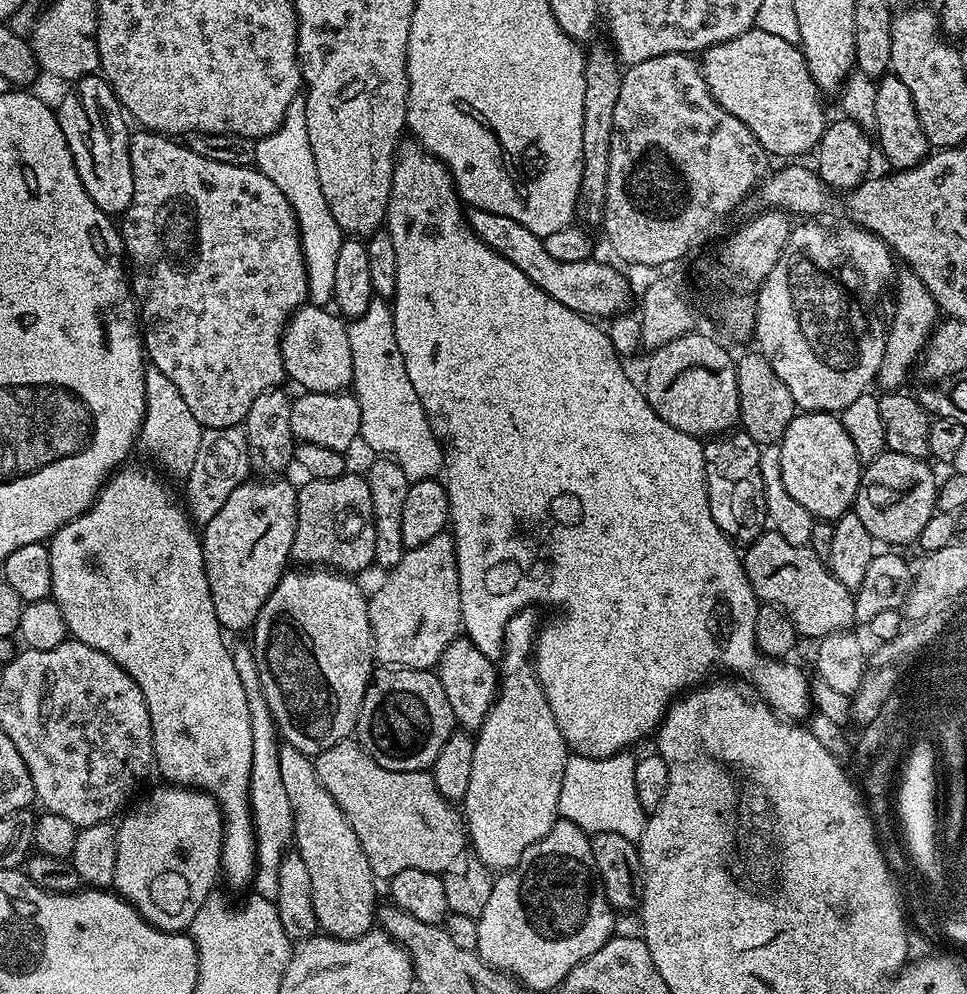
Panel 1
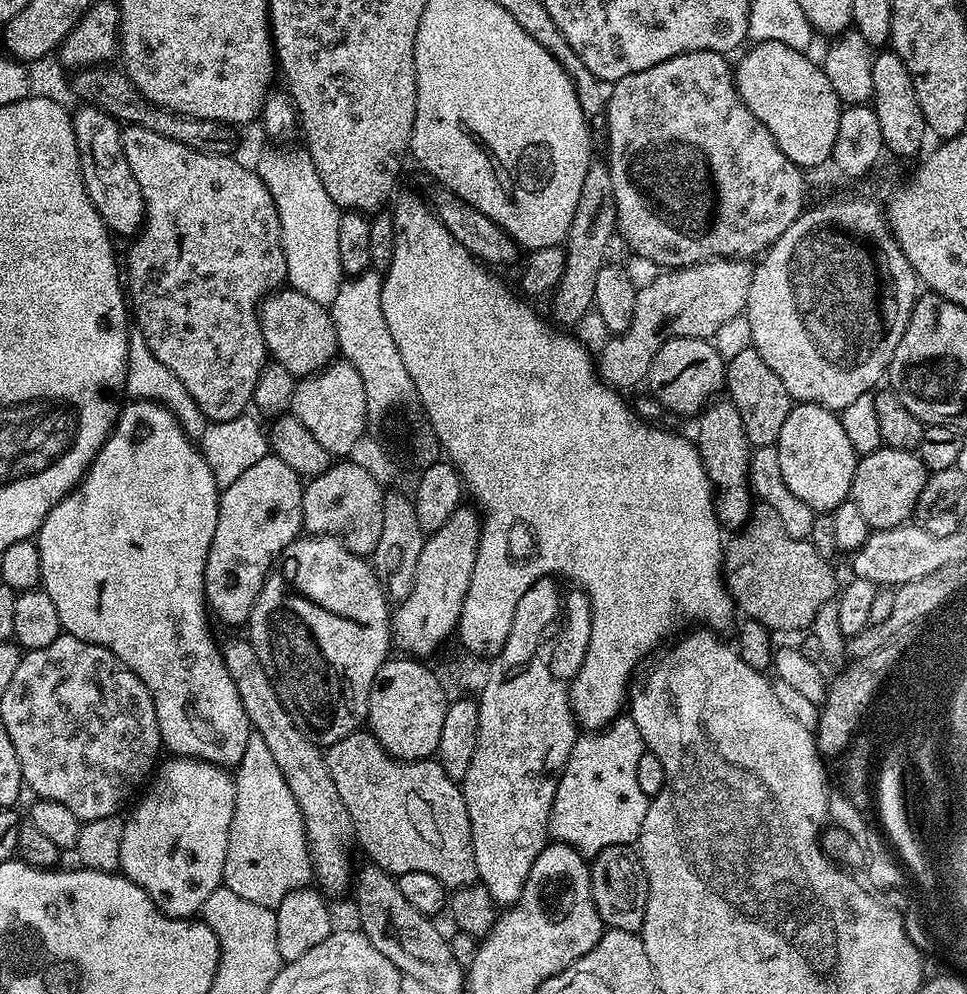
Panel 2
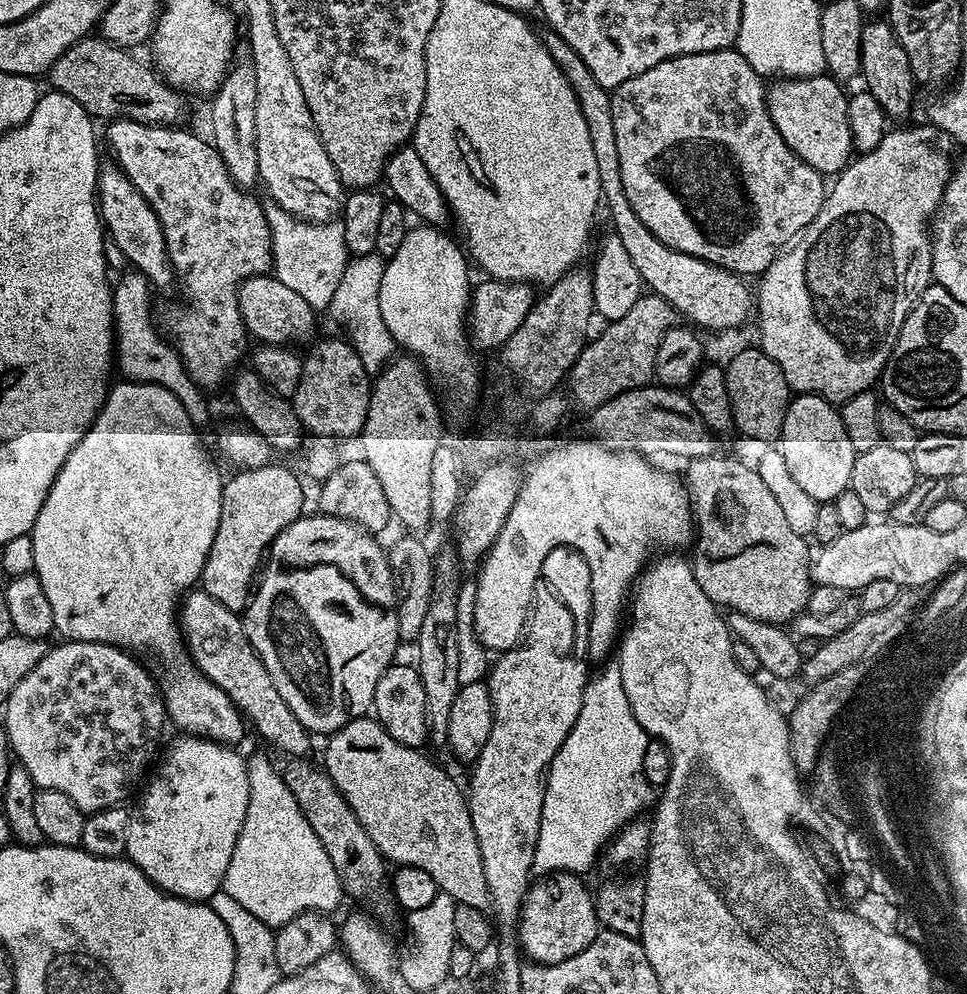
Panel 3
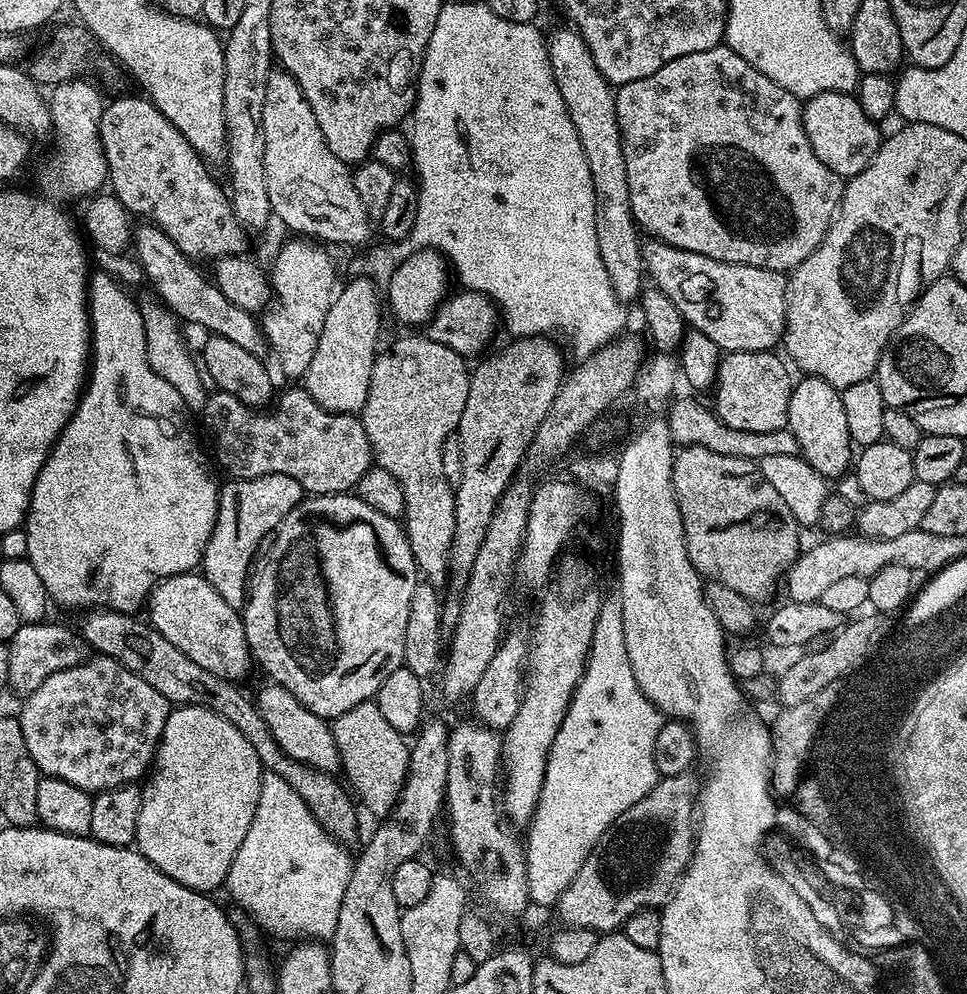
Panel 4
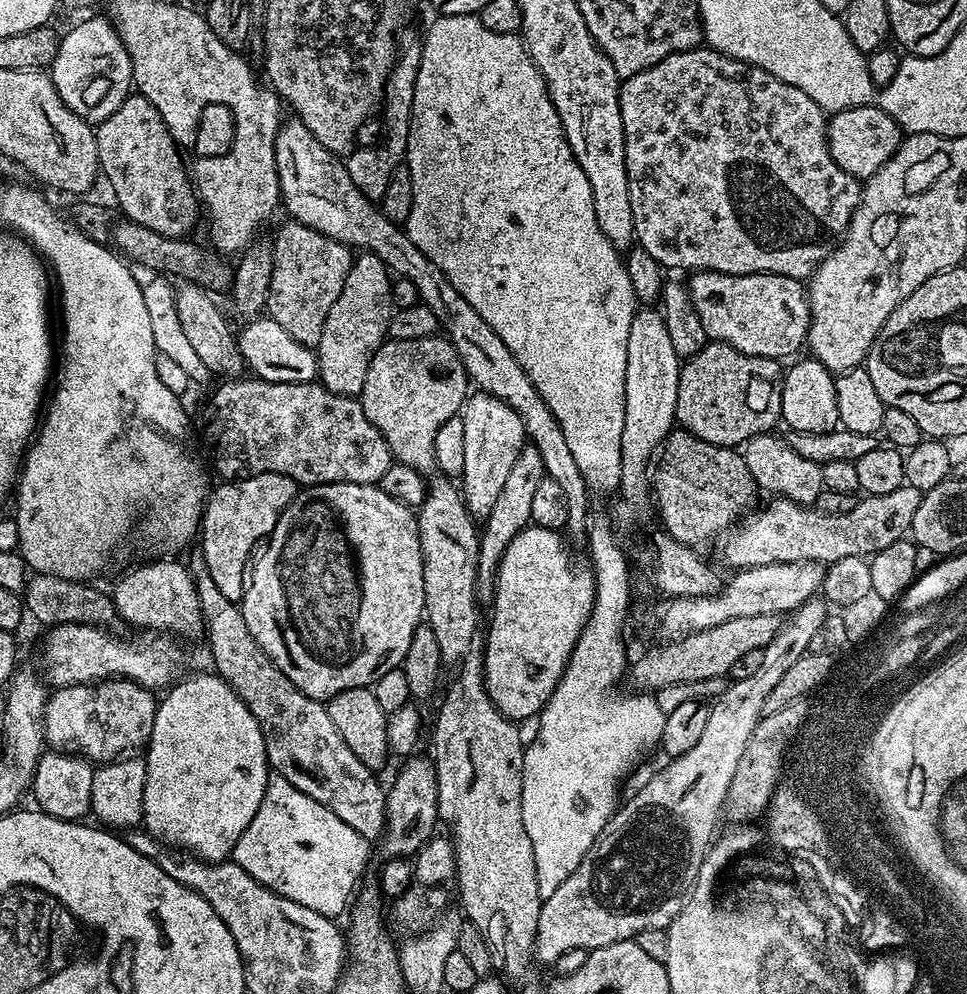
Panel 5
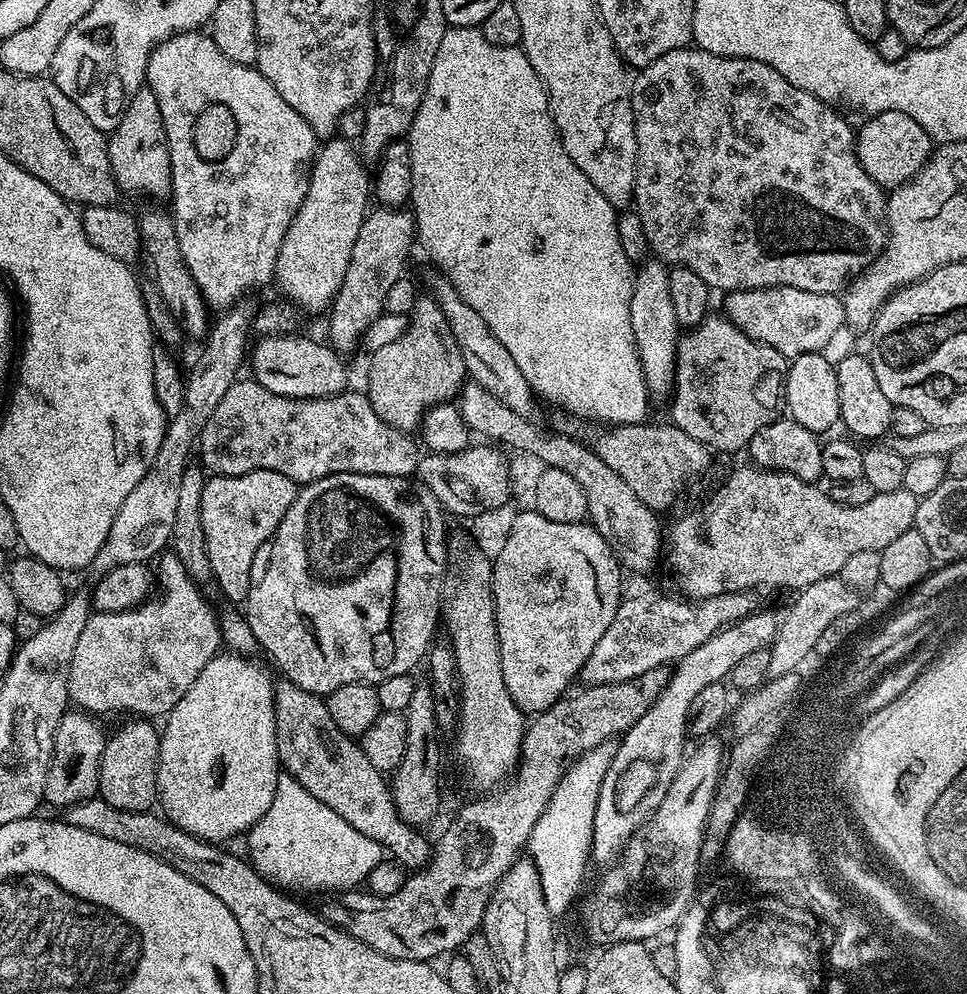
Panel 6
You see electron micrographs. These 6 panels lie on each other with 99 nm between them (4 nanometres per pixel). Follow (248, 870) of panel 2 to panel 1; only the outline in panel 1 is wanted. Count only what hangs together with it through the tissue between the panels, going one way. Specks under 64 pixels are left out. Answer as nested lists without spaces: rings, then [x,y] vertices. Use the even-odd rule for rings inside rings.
[[[247,643],[235,645],[232,648],[234,658],[234,670],[238,670],[238,679],[242,682],[242,690],[246,690],[246,706],[250,706],[250,734],[254,738],[254,754],[250,758],[250,790],[248,801],[252,807],[252,825],[256,831],[256,875],[254,877],[255,895],[265,896],[267,900],[275,901],[278,894],[278,870],[284,861],[290,845],[293,843],[292,834],[292,811],[290,810],[290,798],[286,789],[282,786],[282,773],[278,767],[278,754],[282,743],[277,730],[274,718],[270,714],[270,706],[264,697],[262,682],[258,678],[258,662],[256,653],[252,651]]]

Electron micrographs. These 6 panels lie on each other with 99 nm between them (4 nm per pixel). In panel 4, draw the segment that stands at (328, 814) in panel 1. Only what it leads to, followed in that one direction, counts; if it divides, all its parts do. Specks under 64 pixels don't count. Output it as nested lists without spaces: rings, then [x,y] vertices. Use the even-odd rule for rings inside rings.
[[[199,571],[174,574],[161,580],[147,598],[146,619],[162,638],[178,646],[190,662],[198,662],[202,670],[210,670],[210,674],[218,674],[218,678],[240,682],[254,668],[252,651],[248,649],[244,633],[243,615],[230,606],[230,602],[225,602]]]

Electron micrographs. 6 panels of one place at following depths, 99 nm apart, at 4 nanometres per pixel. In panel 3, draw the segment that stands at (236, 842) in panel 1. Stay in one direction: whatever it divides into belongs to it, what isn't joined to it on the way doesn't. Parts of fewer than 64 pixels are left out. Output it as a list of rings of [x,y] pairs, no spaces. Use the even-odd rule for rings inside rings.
[[[127,378],[121,379],[121,384],[113,383],[108,389],[108,396],[104,400],[103,406],[100,408],[100,413],[93,420],[92,425],[84,431],[84,436],[78,442],[78,446],[74,446],[74,450],[70,450],[70,454],[66,458],[66,462],[62,466],[62,470],[58,470],[56,480],[52,484],[52,488],[46,494],[46,502],[42,502],[42,510],[38,510],[38,518],[34,522],[31,530],[32,541],[34,542],[34,571],[36,577],[42,582],[42,590],[46,590],[46,599],[50,602],[50,611],[54,613],[54,629],[57,633],[61,632],[65,641],[81,640],[82,642],[94,642],[95,644],[113,644],[115,648],[122,648],[132,654],[141,654],[145,652],[146,655],[152,656],[152,660],[156,663],[154,667],[155,675],[158,677],[160,685],[160,693],[164,696],[164,711],[167,719],[172,720],[181,728],[181,733],[187,734],[192,738],[203,738],[205,740],[214,740],[218,744],[226,744],[229,746],[239,745],[239,740],[244,736],[244,728],[246,729],[245,721],[242,719],[240,712],[234,706],[234,702],[227,696],[226,693],[218,686],[214,686],[214,682],[210,682],[210,678],[206,678],[206,674],[202,674],[192,660],[192,655],[188,653],[188,645],[184,642],[184,633],[180,630],[180,622],[178,619],[178,609],[182,603],[182,597],[189,590],[197,587],[202,570],[206,566],[206,558],[210,554],[210,546],[214,546],[214,534],[218,534],[218,522],[222,518],[222,494],[224,493],[224,486],[226,483],[225,477],[220,477],[220,472],[216,469],[214,461],[208,457],[208,452],[204,449],[204,444],[200,441],[197,425],[193,424],[192,419],[186,414],[186,410],[182,410],[182,402],[178,402],[178,398],[174,398],[174,394],[170,394],[170,390],[166,390],[157,384],[139,384],[137,380],[129,380]]]

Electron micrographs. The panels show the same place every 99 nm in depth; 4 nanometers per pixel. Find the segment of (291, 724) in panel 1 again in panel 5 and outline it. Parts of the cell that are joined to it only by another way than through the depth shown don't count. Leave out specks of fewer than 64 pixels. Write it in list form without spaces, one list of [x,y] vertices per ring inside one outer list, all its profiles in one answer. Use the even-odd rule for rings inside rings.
[[[314,484],[297,491],[290,506],[280,515],[267,544],[264,557],[260,561],[257,559],[251,569],[244,598],[239,603],[242,618],[246,618],[246,626],[250,634],[254,634],[258,646],[266,650],[274,666],[278,666],[278,670],[282,670],[282,674],[286,674],[286,678],[290,678],[290,682],[294,682],[294,686],[302,690],[302,694],[327,702],[346,690],[375,685],[377,680],[403,665],[408,659],[412,639],[426,616],[424,550],[420,544],[420,521],[413,509],[390,498],[390,494],[374,484]]]

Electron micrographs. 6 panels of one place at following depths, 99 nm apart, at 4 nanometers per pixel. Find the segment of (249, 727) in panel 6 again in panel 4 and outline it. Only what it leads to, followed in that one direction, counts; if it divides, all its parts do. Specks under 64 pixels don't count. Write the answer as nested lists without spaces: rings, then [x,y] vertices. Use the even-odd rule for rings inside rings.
[[[198,704],[176,706],[169,711],[166,718],[166,726],[162,730],[162,738],[160,745],[156,748],[156,758],[150,772],[151,775],[147,777],[148,785],[143,785],[140,794],[142,806],[138,810],[138,830],[134,845],[136,851],[141,852],[154,866],[158,866],[158,870],[162,870],[162,874],[174,878],[174,882],[178,882],[190,890],[212,894],[215,893],[215,888],[223,889],[228,879],[230,862],[234,862],[234,854],[238,854],[238,846],[242,846],[242,838],[246,838],[246,830],[250,830],[250,822],[254,822],[254,810],[258,810],[258,794],[262,790],[265,769],[260,767],[260,759],[254,746],[250,746],[250,742],[242,734],[242,730],[238,730],[238,726],[234,726],[229,720],[222,718],[213,708],[201,708]]]

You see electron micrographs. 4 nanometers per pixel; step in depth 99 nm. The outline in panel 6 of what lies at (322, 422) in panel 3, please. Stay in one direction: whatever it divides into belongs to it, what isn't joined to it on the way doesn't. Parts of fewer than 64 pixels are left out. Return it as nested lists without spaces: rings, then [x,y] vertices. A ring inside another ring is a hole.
[[[383,206],[377,207],[375,210],[369,211],[362,222],[362,230],[358,230],[358,242],[354,242],[354,251],[350,253],[350,266],[346,266],[346,278],[342,278],[342,286],[338,290],[335,300],[332,302],[330,311],[327,313],[326,319],[328,319],[328,336],[333,348],[341,354],[347,354],[352,352],[357,347],[361,347],[366,330],[370,326],[370,322],[374,322],[374,318],[378,318],[384,310],[384,303],[386,302],[386,293],[390,291],[390,286],[394,286],[394,282],[398,282],[405,275],[404,272],[404,259],[408,256],[408,251],[411,250],[412,244],[414,248],[414,241],[416,240],[416,217],[411,211],[404,208],[386,208]]]

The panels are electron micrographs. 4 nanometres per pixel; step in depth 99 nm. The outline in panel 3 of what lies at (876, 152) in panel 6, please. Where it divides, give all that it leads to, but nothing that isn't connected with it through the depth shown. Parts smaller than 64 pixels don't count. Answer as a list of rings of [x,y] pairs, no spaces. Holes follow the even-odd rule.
[[[828,74],[780,78],[769,83],[766,88],[768,113],[774,126],[778,126],[778,134],[782,134],[786,146],[790,146],[790,150],[794,150],[794,154],[798,154],[798,158],[802,158],[802,162],[806,162],[822,174],[829,174],[828,172],[838,174],[854,156],[852,131],[848,117],[848,96],[840,88],[843,88],[841,81]]]

